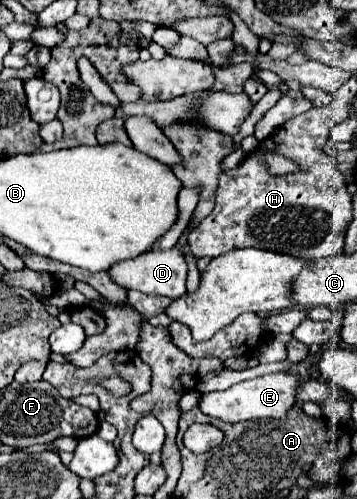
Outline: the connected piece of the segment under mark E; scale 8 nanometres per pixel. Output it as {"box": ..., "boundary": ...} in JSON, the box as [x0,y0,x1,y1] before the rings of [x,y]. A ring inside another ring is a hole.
{"box":[199,372,307,422],"boundary":[[[277,372],[277,374],[265,374],[253,380],[245,380],[239,384],[233,384],[231,388],[223,390],[223,392],[207,392],[201,394],[199,400],[199,410],[205,416],[211,418],[219,418],[223,422],[245,422],[245,420],[261,420],[261,418],[285,418],[287,410],[291,406],[295,406],[295,390],[301,382],[305,382],[307,378],[295,376],[295,374],[287,374],[287,372]]]}

